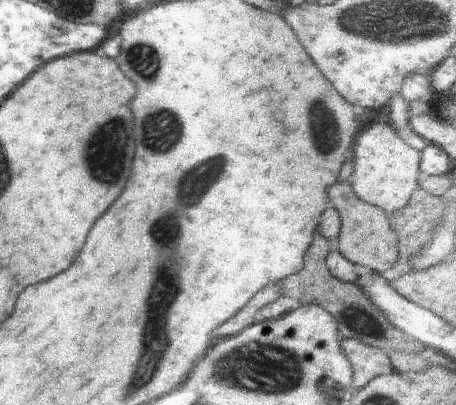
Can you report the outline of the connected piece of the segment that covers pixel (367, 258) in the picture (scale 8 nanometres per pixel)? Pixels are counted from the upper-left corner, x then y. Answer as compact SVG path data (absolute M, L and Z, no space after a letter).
M337 183L327 189L329 203L337 209L341 217L341 233L339 233L339 251L343 257L347 257L351 263L365 265L371 271L383 273L393 267L397 261L397 235L388 220L389 214L380 207L368 204L366 201L359 201L355 193L351 191L349 183Z

